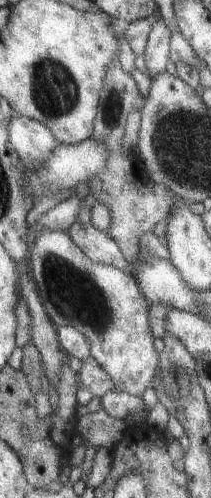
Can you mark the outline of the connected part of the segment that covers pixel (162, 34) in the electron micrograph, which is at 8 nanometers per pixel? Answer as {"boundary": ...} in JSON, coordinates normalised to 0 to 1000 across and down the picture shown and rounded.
{"boundary":[[[768,36],[749,38],[716,50],[678,102],[692,151],[711,161],[782,141],[801,120],[801,82],[806,58],[787,54]]]}

